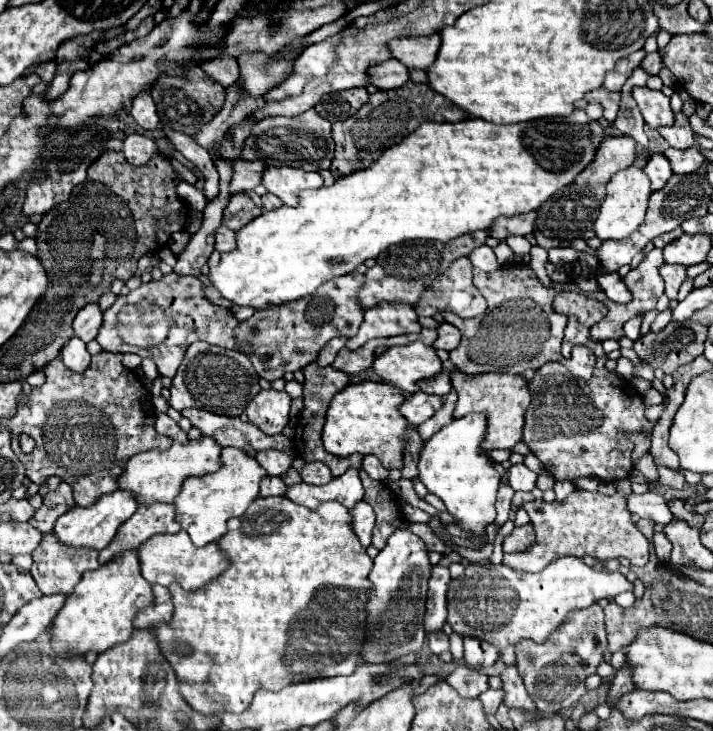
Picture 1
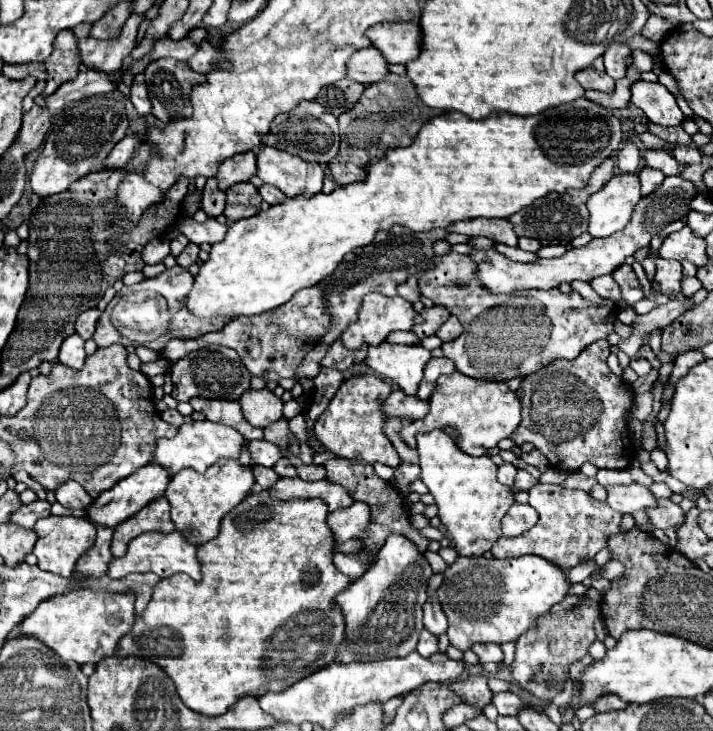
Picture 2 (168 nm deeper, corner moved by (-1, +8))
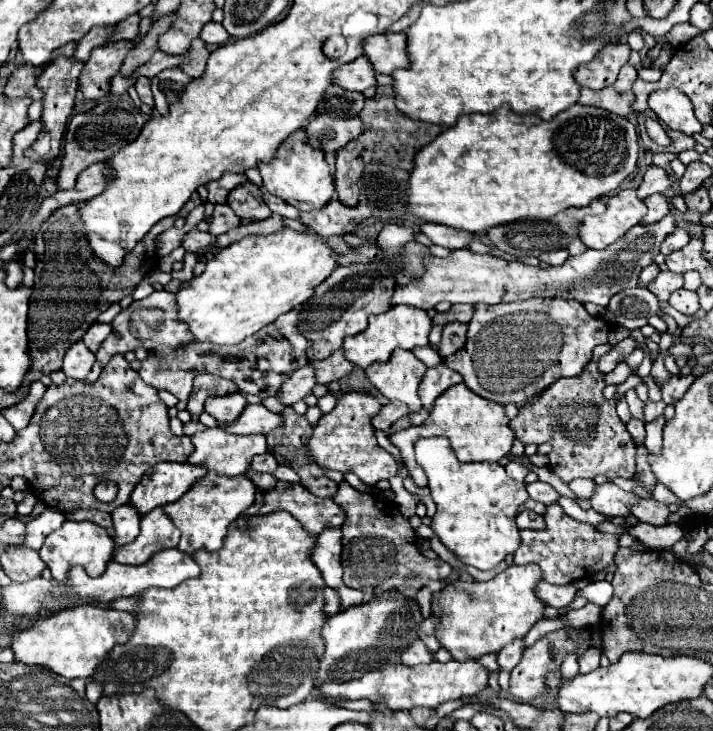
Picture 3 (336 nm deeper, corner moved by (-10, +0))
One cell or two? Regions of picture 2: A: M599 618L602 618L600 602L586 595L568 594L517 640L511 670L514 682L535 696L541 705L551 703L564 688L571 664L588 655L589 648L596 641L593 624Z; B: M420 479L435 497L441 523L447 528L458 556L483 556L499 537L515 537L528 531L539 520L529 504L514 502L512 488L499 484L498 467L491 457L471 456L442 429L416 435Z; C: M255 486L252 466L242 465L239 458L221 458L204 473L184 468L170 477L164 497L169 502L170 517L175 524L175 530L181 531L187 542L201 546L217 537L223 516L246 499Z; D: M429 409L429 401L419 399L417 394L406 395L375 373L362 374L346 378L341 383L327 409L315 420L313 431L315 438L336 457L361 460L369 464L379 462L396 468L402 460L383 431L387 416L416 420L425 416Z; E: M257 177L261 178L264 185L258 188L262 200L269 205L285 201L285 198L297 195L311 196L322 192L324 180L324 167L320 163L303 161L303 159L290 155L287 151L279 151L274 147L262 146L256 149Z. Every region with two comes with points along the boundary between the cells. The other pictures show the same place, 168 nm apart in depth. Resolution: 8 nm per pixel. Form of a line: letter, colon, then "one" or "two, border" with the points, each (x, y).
A: one
B: two, border (513, 501), (501, 519), (502, 535)
C: one
D: two, border (394, 387), (382, 403), (382, 410), (386, 416)
E: two, border (264, 184), (274, 185), (286, 197)

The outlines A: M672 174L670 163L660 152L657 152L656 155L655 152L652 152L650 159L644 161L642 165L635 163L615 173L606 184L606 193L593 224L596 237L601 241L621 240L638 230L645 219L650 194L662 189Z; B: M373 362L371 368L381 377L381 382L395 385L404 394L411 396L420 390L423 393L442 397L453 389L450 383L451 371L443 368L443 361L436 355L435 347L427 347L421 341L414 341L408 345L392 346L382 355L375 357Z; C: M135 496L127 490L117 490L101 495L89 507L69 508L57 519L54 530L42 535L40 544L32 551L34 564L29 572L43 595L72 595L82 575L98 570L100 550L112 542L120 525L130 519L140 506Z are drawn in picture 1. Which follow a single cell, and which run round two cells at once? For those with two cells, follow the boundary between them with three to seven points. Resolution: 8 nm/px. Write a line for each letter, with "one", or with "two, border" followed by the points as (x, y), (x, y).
A: two, border (642, 165), (641, 170), (649, 180), (649, 188), (652, 191)
B: two, border (443, 368), (428, 378), (424, 378), (418, 384), (419, 389)
C: two, border (54, 530), (53, 533), (60, 544), (71, 548), (95, 549), (98, 552)

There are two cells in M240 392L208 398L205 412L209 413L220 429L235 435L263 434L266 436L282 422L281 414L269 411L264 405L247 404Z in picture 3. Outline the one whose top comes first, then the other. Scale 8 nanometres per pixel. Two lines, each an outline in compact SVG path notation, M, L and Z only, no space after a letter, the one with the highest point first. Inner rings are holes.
M240 392L214 396L206 400L204 411L209 413L219 423L230 424L240 417L242 411L246 408L246 401L246 397Z
M246 404L246 408L238 419L230 424L218 422L220 429L235 435L263 434L266 436L282 422L281 414L269 411L264 405Z

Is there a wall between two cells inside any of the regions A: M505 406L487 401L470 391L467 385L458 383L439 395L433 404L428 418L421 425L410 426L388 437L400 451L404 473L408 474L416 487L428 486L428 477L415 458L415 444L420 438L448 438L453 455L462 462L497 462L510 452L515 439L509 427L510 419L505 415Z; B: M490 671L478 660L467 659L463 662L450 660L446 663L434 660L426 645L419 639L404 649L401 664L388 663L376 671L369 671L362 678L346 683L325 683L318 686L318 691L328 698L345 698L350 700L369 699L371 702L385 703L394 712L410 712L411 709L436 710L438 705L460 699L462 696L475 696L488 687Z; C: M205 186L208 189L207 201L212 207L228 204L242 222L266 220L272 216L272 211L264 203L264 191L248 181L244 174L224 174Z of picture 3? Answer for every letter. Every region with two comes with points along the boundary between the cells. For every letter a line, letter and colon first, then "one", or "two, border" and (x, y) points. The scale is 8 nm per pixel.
A: one
B: two, border (433, 660), (412, 665), (401, 664)
C: two, border (247, 180), (235, 186), (227, 194), (226, 203)

